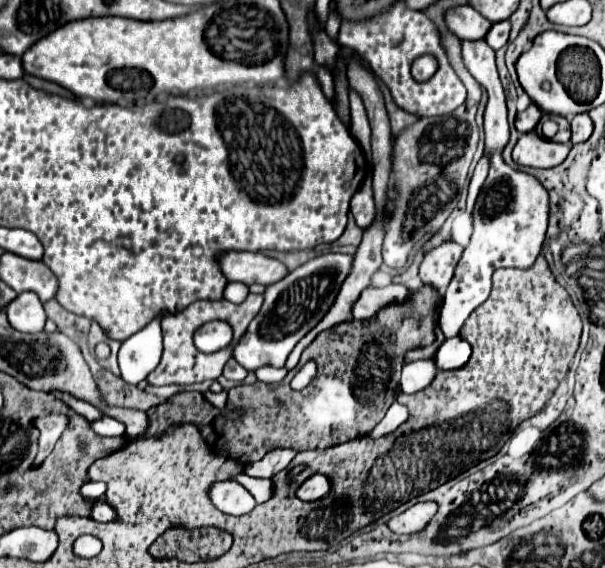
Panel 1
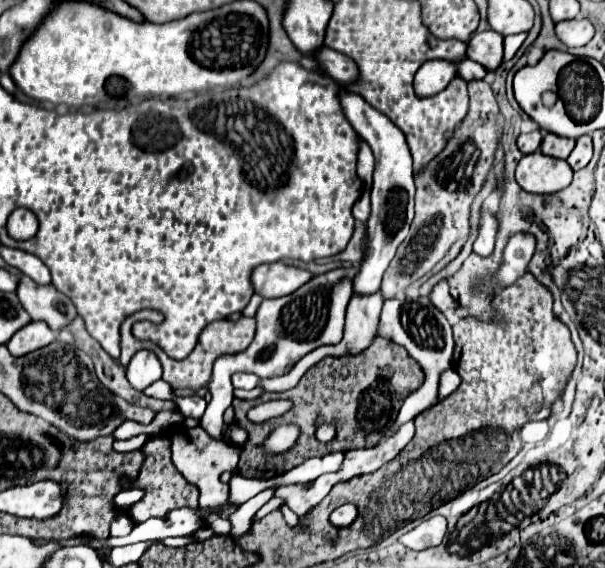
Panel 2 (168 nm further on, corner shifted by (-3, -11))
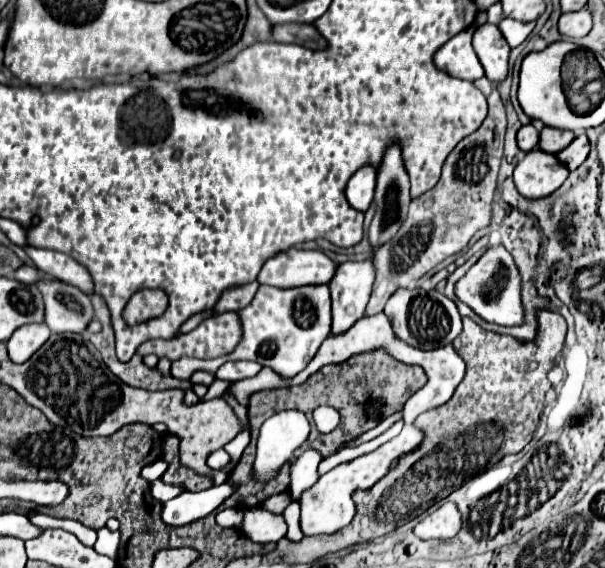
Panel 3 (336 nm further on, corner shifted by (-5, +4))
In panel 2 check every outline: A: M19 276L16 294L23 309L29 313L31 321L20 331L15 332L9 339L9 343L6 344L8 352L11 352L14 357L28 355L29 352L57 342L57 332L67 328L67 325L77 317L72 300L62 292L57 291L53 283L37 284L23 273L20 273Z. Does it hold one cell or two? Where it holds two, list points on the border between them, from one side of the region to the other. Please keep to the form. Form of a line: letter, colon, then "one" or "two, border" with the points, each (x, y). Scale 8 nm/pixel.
A: two, border (31, 320), (41, 320), (56, 332)

